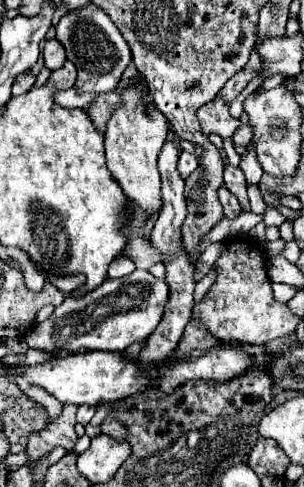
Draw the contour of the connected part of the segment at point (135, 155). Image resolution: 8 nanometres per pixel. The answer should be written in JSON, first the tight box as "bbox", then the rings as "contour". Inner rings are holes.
{"bbox":[105,83,169,217],"contour":[[[143,83],[129,85],[121,89],[121,101],[117,109],[113,109],[111,119],[105,127],[105,153],[107,153],[107,167],[115,181],[125,191],[127,199],[137,203],[139,207],[147,209],[151,217],[161,209],[161,179],[157,171],[157,155],[169,135],[169,125],[165,115],[153,105],[143,103]]]}

